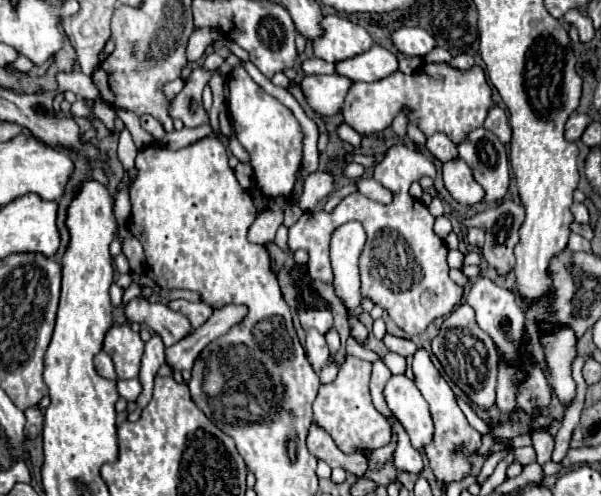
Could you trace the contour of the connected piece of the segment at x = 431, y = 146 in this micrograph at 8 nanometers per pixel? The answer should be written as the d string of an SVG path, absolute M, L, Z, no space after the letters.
M434 134L428 138L426 148L434 154L434 158L438 158L440 162L450 162L458 158L458 150L456 144L446 136L446 134Z

